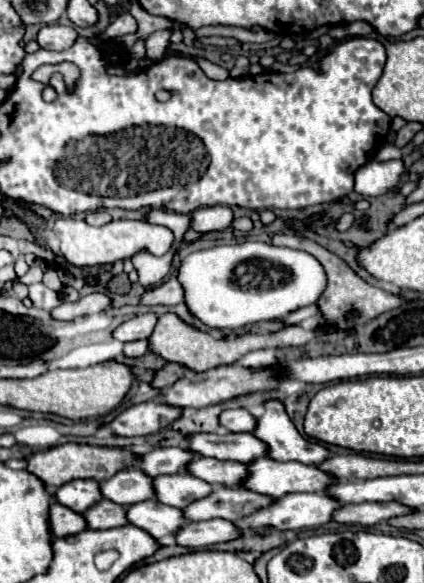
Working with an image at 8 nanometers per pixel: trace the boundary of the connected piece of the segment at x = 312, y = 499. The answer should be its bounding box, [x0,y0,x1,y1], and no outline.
[235,494,343,530]

